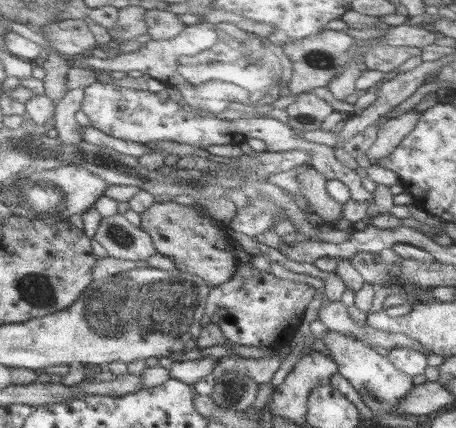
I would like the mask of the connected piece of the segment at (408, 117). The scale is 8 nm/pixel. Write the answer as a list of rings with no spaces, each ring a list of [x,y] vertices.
[[[411,109],[398,117],[390,118],[380,125],[377,140],[367,152],[372,165],[378,164],[379,159],[392,153],[403,138],[413,132],[421,115],[422,113]]]

